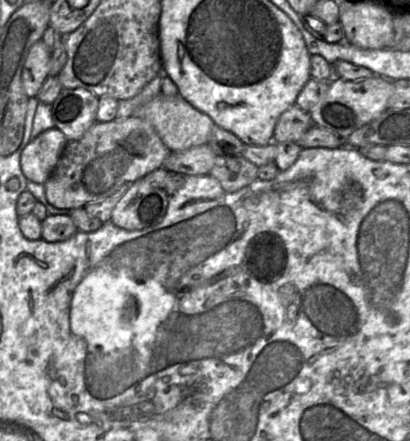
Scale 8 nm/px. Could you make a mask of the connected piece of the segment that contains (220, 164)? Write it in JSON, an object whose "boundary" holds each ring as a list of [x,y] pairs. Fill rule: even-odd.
{"boundary":[[[217,156],[209,173],[226,192],[236,192],[258,178],[258,167],[239,156]]]}

